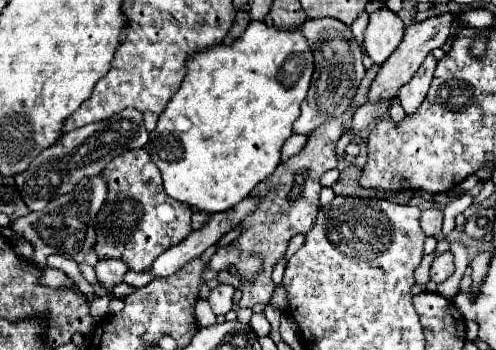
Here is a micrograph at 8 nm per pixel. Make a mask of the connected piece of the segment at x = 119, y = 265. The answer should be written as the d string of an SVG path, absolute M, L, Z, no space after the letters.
M98 260L98 264L94 266L96 268L96 276L98 276L98 282L104 286L104 288L114 288L122 276L128 272L128 268L124 266L124 262L120 260Z

